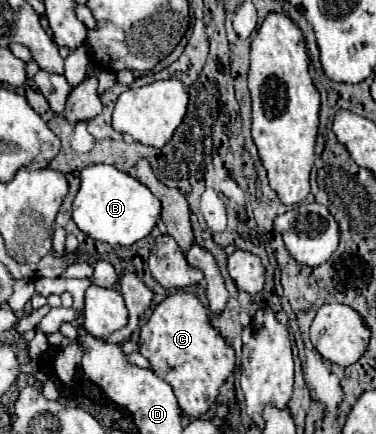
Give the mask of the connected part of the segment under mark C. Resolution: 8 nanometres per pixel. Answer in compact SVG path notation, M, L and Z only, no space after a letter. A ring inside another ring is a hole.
M177 291L165 297L153 309L153 315L141 327L139 345L139 353L145 355L151 361L151 369L173 387L179 407L189 417L209 411L217 399L219 387L235 369L233 347L211 325L209 311L201 299L187 291Z

